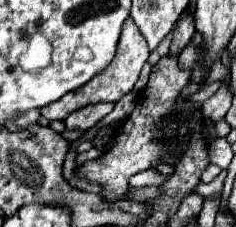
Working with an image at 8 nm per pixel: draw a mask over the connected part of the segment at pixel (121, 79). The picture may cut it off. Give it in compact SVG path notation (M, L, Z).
M131 17L125 19L123 23L123 31L121 31L121 37L119 37L119 45L117 45L117 53L113 57L113 61L107 65L107 69L103 69L97 77L93 77L89 83L85 83L81 89L75 89L73 93L67 93L61 101L55 101L53 105L45 105L41 107L41 115L49 121L53 119L63 119L67 117L69 113L89 105L89 103L101 103L101 101L119 101L125 93L129 93L133 89L133 85L137 83L139 79L139 73L143 69L143 65L147 63L147 57L149 57L149 47L147 47L147 41L145 37L141 35L141 31L137 29L135 21Z

